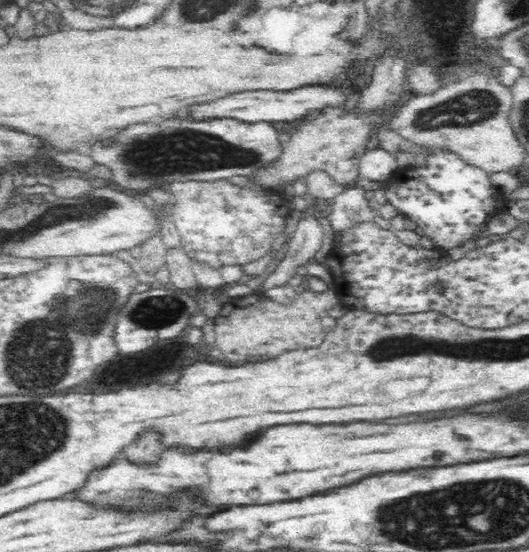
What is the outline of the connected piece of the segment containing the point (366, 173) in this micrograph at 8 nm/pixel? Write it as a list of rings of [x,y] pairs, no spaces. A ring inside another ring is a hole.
[[[384,148],[366,149],[359,157],[358,173],[361,178],[383,183],[397,174],[397,164],[397,156]]]

